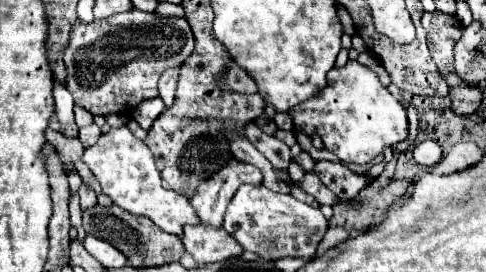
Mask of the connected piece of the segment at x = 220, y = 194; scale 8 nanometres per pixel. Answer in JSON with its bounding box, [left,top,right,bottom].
[190,158,262,228]

